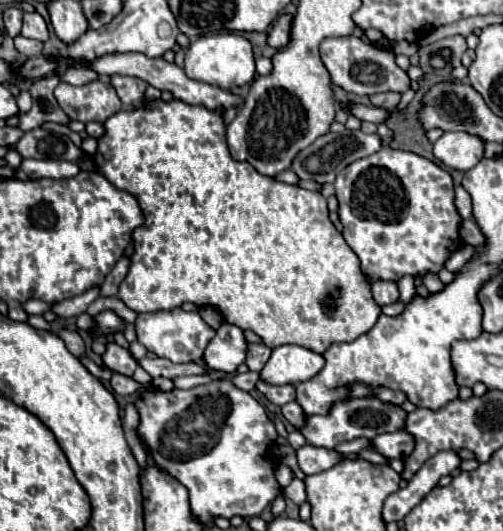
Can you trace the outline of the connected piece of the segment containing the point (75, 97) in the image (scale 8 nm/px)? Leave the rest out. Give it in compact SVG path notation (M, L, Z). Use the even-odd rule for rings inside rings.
M95 79L81 87L61 81L55 87L55 99L69 119L77 119L81 123L103 123L123 107L113 85L101 79Z

